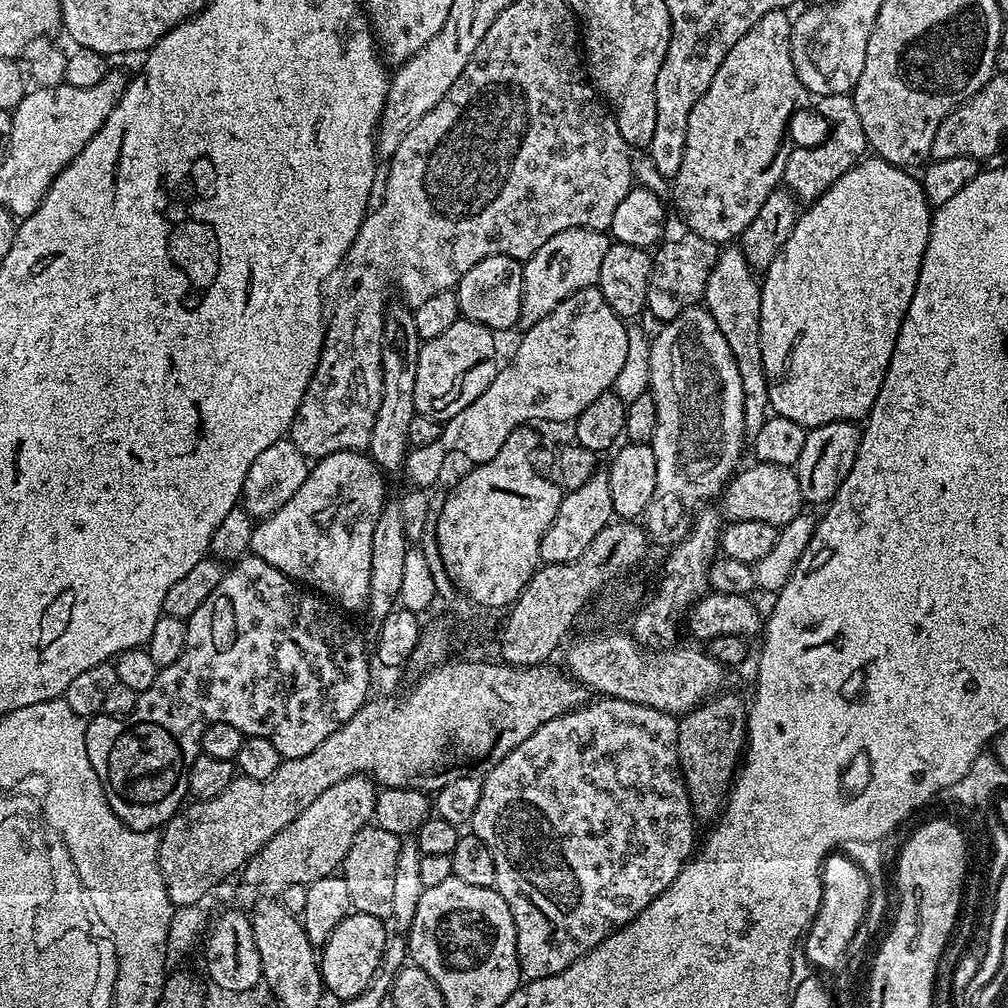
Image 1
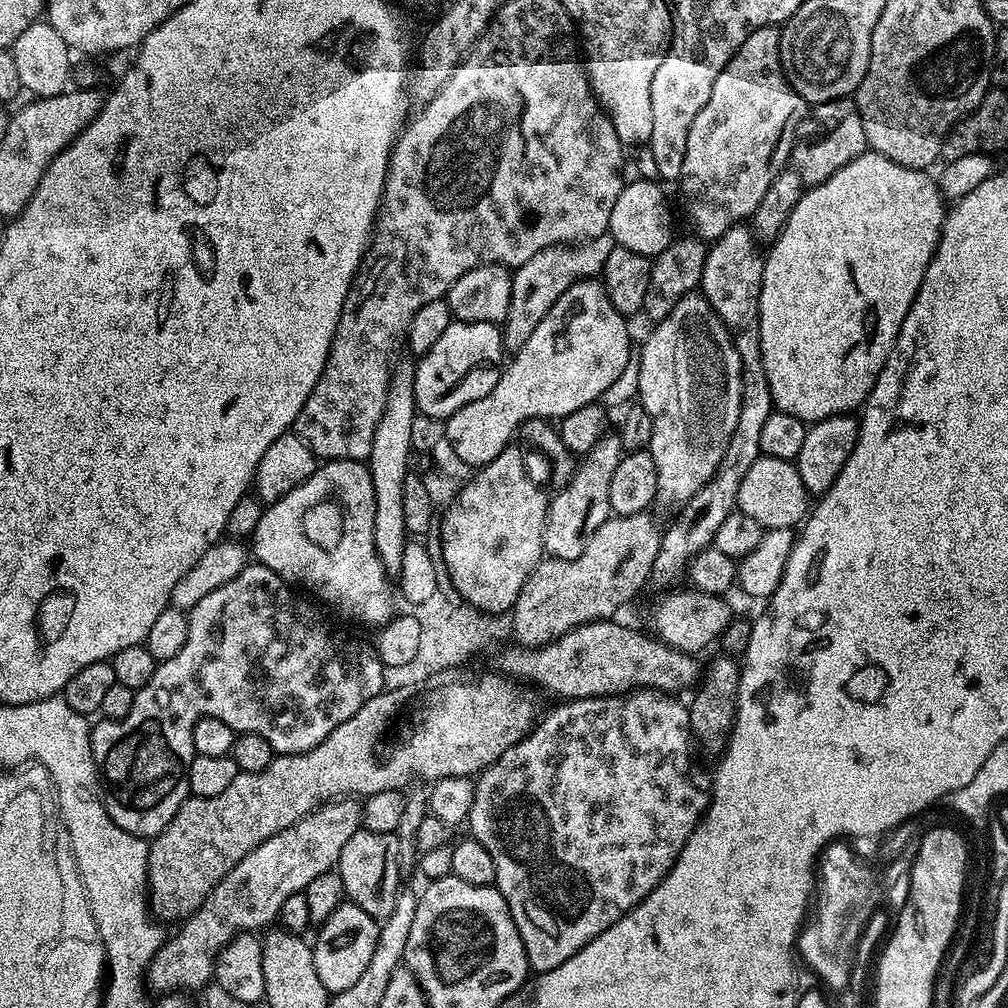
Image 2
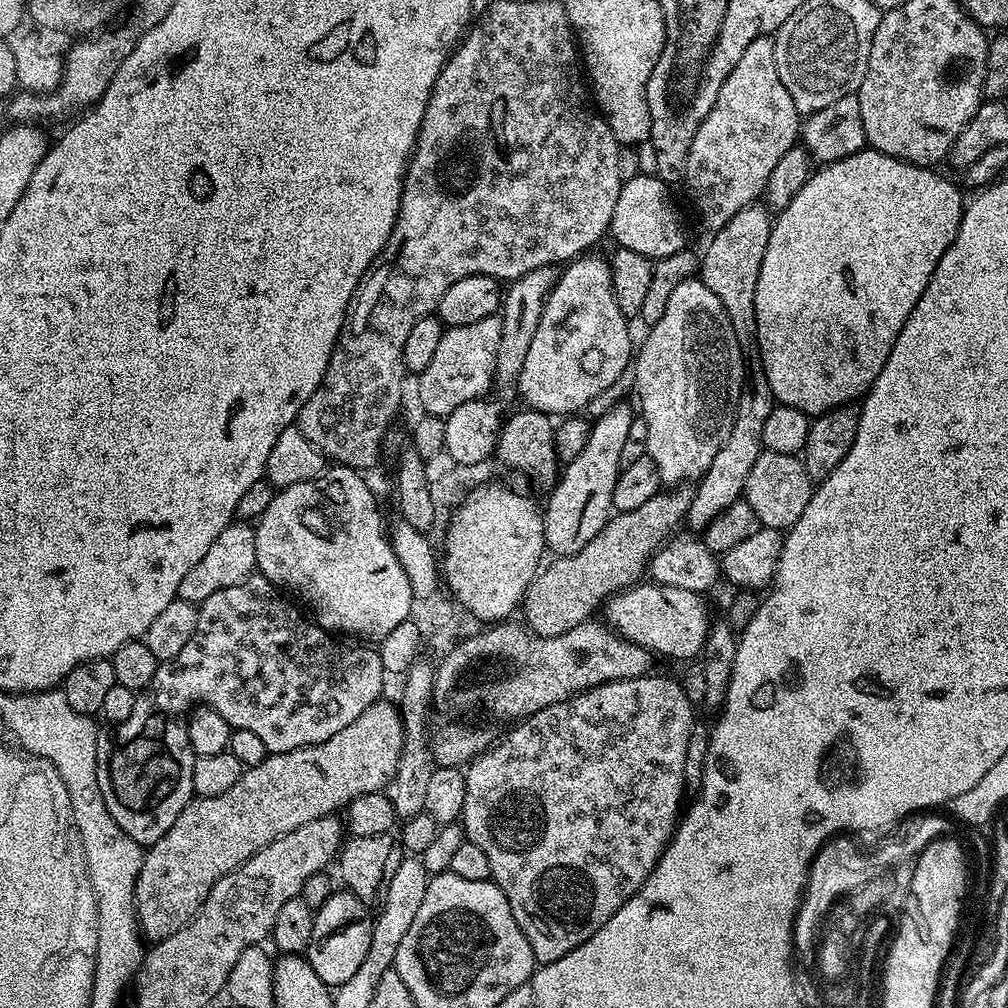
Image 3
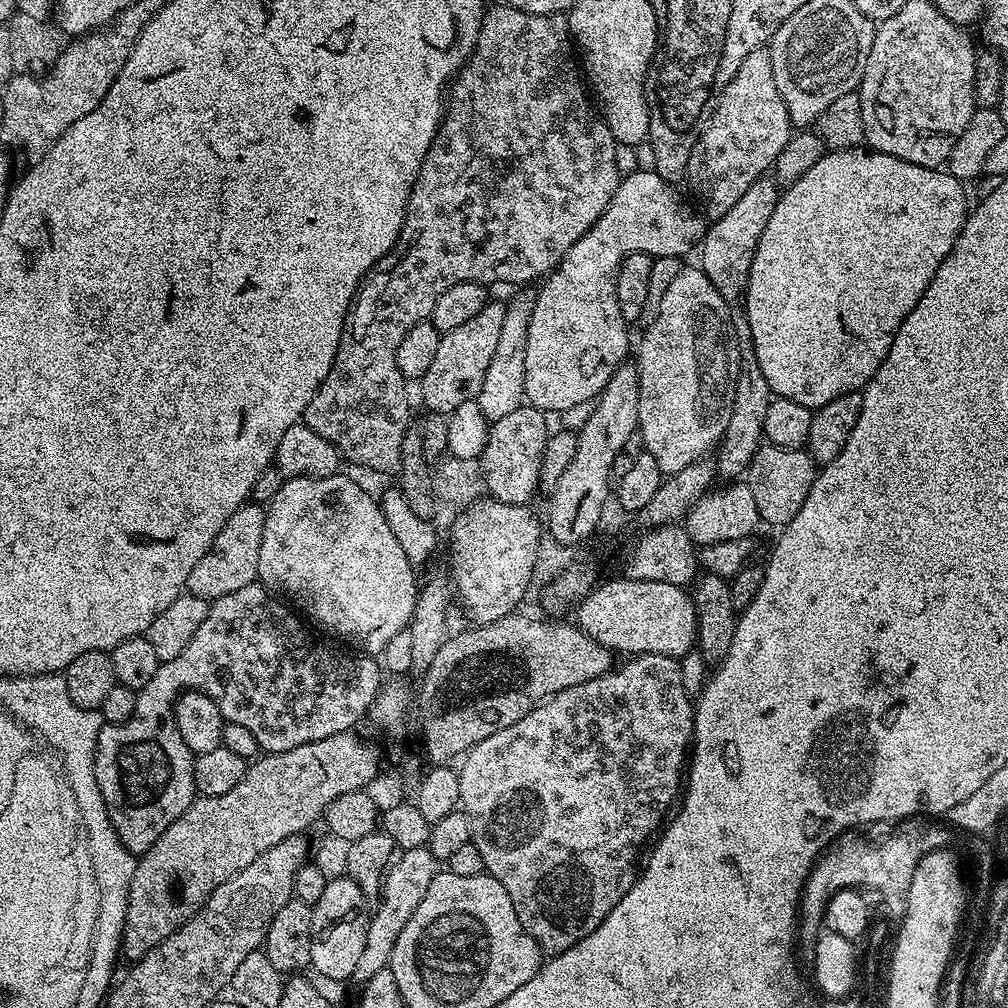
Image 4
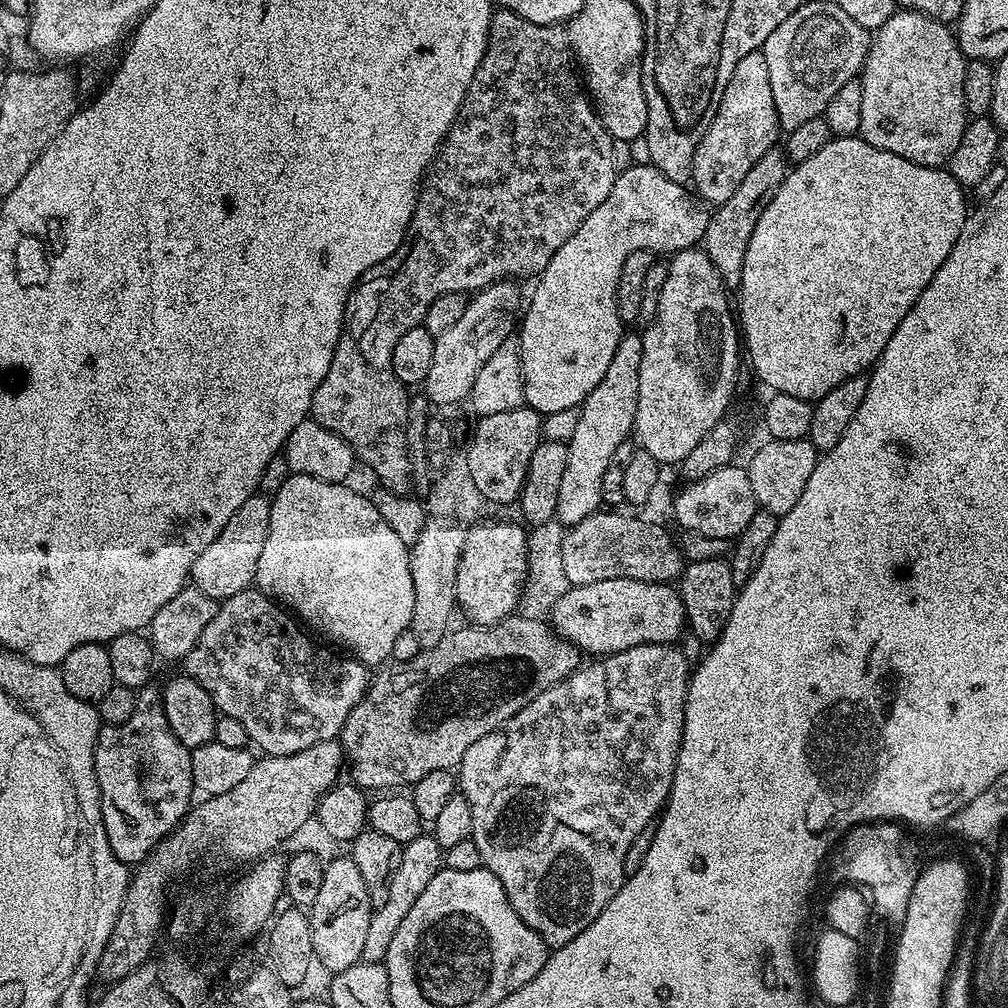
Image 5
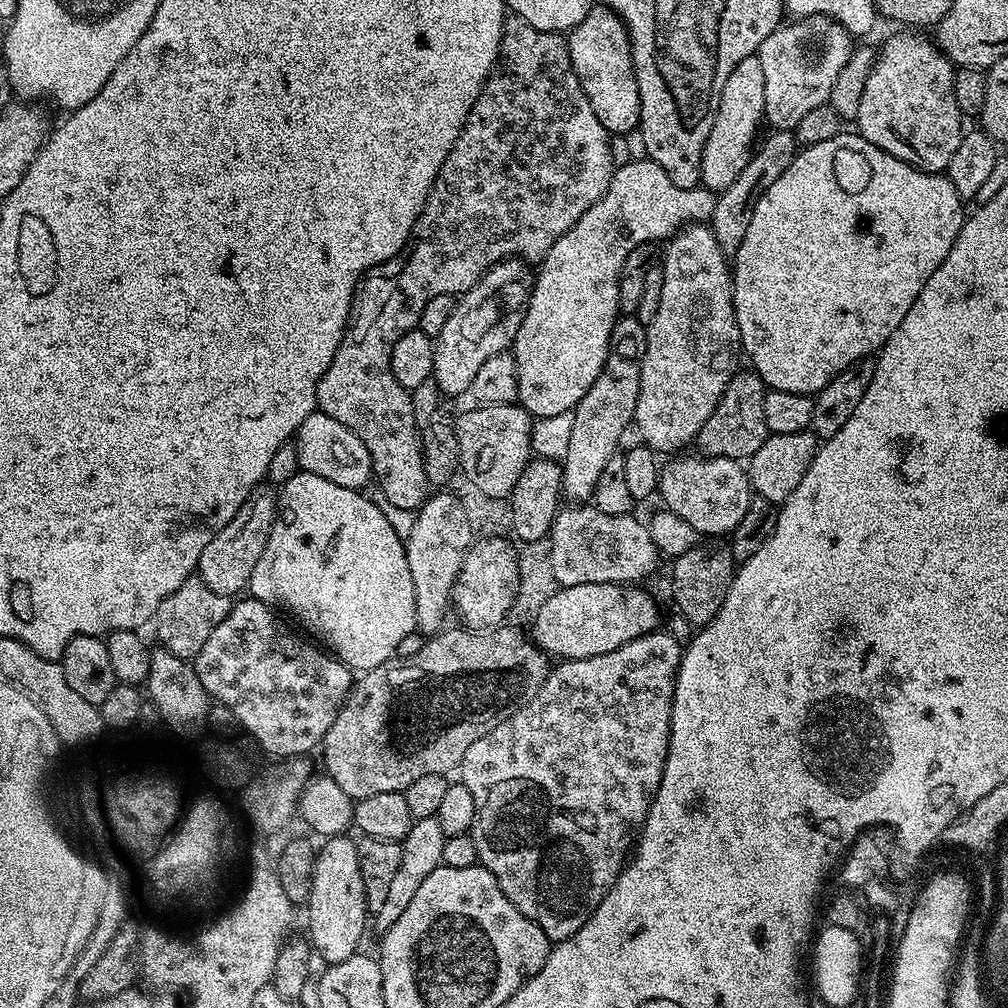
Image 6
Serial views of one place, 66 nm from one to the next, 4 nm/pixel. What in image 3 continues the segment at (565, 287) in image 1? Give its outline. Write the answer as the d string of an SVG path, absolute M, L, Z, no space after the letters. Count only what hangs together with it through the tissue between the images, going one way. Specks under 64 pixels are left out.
M555 267L530 270L522 278L511 281L502 296L502 307L498 313L502 322L502 339L498 341L498 358L496 359L495 387L517 387L522 366L526 366L526 350L530 350L530 342L534 338L534 330L538 330L540 315L548 297L552 295L552 287L556 285L558 275Z

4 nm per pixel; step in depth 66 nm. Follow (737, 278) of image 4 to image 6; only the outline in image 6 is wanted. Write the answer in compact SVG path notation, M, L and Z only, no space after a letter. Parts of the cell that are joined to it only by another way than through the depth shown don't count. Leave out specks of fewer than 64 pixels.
M772 130L769 133L768 137L765 135L759 141L752 153L752 160L746 162L746 170L742 170L742 174L738 174L738 178L734 178L734 182L730 182L730 186L716 197L710 227L714 238L718 238L718 246L722 246L726 254L734 254L738 246L742 246L742 238L746 238L746 226L750 226L750 214L754 214L758 198L762 198L762 194L774 186L778 174L790 166L798 151L795 135L791 131Z

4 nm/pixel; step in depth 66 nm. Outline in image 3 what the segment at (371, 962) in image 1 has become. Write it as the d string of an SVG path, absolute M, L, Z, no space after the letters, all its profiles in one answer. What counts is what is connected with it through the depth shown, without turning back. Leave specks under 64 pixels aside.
M347 890L333 891L332 896L315 909L313 936L309 940L306 959L314 974L318 974L329 989L339 988L342 982L347 982L362 967L362 961L370 951L373 919L369 908Z

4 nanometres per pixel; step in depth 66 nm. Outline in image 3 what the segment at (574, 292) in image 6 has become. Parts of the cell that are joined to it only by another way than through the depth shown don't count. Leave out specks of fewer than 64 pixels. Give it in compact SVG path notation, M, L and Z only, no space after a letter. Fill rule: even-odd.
M635 174L636 176L632 176L623 181L620 186L620 193L618 194L618 206L614 206L614 218L612 219L612 227L610 229L611 239L616 239L615 242L620 246L645 246L644 244L653 244L656 248L664 248L660 250L680 250L685 247L684 244L684 220L680 217L680 212L676 209L676 204L672 201L672 196L670 193L669 185L665 184L663 180L660 179L659 176L655 174ZM596 254L581 255L563 269L565 272L557 275L552 295L540 315L538 330L534 330L530 350L526 350L526 366L522 366L518 393L533 412L546 412L556 418L579 413L587 409L588 403L598 398L598 394L617 384L633 363L634 344L632 348L632 336L628 333L630 320L622 314L622 310L618 310L618 302L614 298L612 265L605 257L603 260L592 255Z

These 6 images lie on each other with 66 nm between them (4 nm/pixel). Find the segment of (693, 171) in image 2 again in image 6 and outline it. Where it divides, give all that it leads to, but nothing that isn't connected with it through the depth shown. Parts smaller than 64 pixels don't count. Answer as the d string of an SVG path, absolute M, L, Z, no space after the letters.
M759 55L747 56L730 70L730 78L726 78L726 86L722 86L714 126L702 152L700 183L703 187L719 194L738 178L738 174L742 174L742 170L746 170L746 162L752 160L761 135L760 124L765 123L765 110L766 77L762 75L762 62Z

